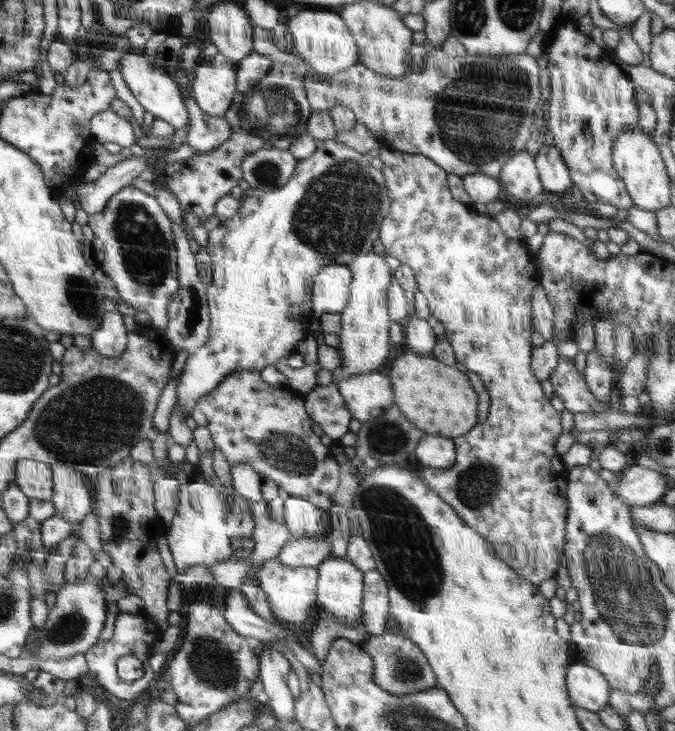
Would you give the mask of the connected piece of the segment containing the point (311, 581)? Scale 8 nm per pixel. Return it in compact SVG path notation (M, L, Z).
M277 558L264 561L257 572L259 587L265 591L268 602L271 604L272 614L284 623L304 624L306 618L317 607L318 569L313 566L291 567L283 565Z

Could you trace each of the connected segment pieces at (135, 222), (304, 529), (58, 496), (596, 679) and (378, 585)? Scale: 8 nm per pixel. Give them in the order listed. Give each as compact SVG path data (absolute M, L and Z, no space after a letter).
M133 184L114 194L105 210L89 215L87 222L94 235L92 266L114 282L121 300L150 315L153 328L159 331L169 324L168 305L179 290L177 248L171 223L156 197Z
M284 495L284 522L294 537L316 537L328 539L331 518L305 498Z
M51 464L51 473L51 503L55 506L55 513L72 524L84 521L94 503L90 500L88 488L84 486L82 473L76 467L64 464Z
M582 662L572 663L567 668L565 681L572 704L594 712L609 706L611 688L594 667Z
M376 570L363 573L363 601L361 622L370 635L387 630L389 594L386 581Z

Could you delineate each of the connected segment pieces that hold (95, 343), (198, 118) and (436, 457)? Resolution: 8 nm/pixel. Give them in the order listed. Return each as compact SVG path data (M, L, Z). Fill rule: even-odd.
M106 312L102 326L92 334L92 346L99 354L118 358L126 352L128 332L119 312Z
M191 94L185 100L185 105L191 120L185 142L195 148L195 156L209 153L223 142L230 140L231 126L228 119L204 112Z
M426 434L417 444L415 453L425 468L449 469L454 464L456 449L452 438Z

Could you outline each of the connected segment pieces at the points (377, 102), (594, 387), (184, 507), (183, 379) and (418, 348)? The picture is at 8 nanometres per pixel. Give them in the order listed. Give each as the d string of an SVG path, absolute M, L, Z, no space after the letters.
M428 46L422 72L414 72L404 78L390 78L357 63L327 77L309 75L304 88L313 111L328 111L334 105L345 106L376 136L381 146L403 153L422 154L448 174L461 177L485 174L498 179L505 162L522 150L529 139L532 114L540 102L539 65L531 55L450 56L441 48Z
M596 348L586 355L586 367L583 372L586 384L593 392L594 398L604 406L608 406L616 377L606 360L596 352Z
M203 476L191 477L188 483L179 487L178 506L176 514L165 531L168 546L175 562L177 572L182 574L194 564L219 563L232 553L230 540L232 538L251 538L255 529L255 520L251 513L251 504L245 496L236 491L220 491Z
M339 136L318 140L317 144L318 148L308 158L304 160L298 159L293 175L286 184L266 192L252 188L245 190L246 193L241 200L239 211L234 216L223 220L223 222L208 233L208 244L205 248L212 260L213 270L212 283L207 285L206 290L209 306L209 334L208 341L206 341L202 348L191 352L190 356L186 359L185 366L180 375L176 391L176 406L180 410L184 410L184 414L186 414L185 421L188 418L192 418L191 413L198 408L198 402L202 400L202 395L209 393L228 373L237 370L261 371L266 366L275 364L280 358L288 358L296 354L298 344L312 332L311 316L313 313L310 289L312 288L313 276L316 276L324 266L350 264L352 259L357 257L358 253L372 251L374 242L379 238L382 221L389 213L391 203L389 190L387 189L382 171L370 165L369 159L371 158L368 155L358 153L355 149L348 147L341 142Z
M412 314L404 327L405 341L410 351L431 356L439 337L445 336L446 329L440 320L429 316L428 320L420 320Z

